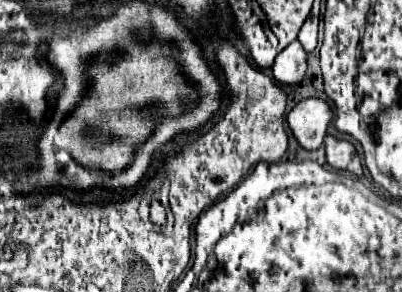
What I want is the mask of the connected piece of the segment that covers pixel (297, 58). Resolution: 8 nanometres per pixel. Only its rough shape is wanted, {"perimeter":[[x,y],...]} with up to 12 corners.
{"perimeter":[[299,41],[273,63],[275,81],[301,83],[307,55]]}

